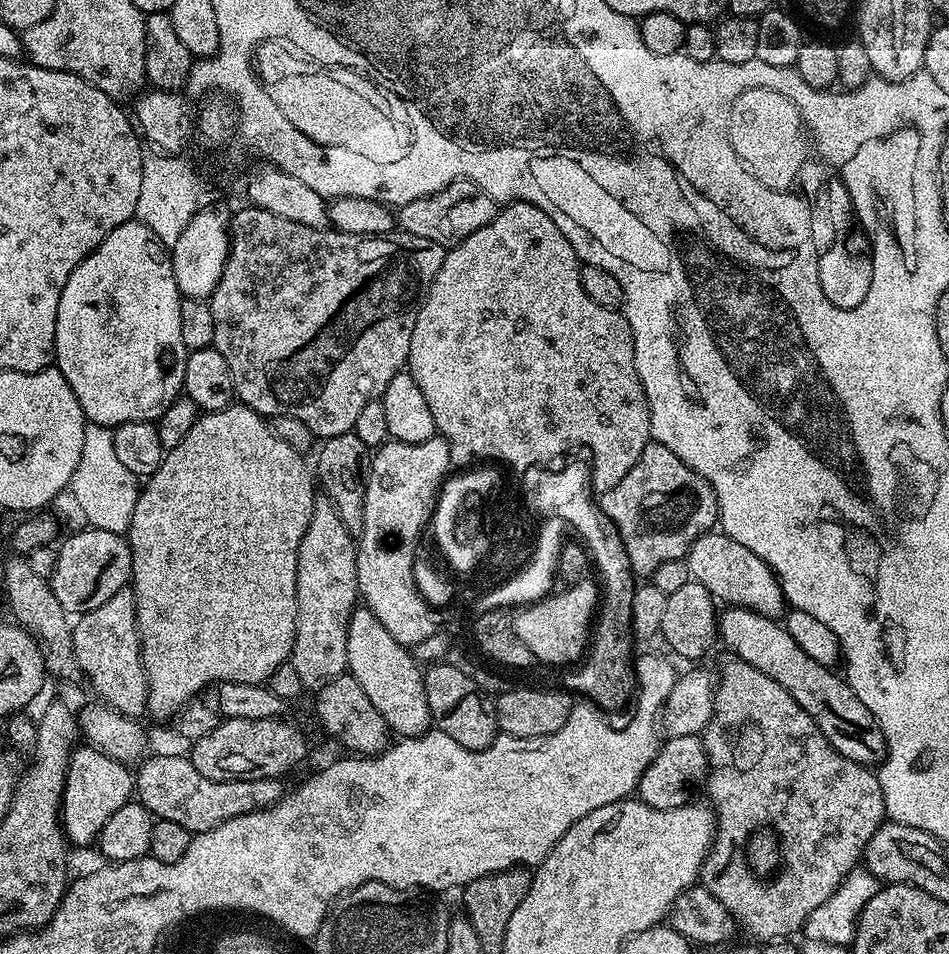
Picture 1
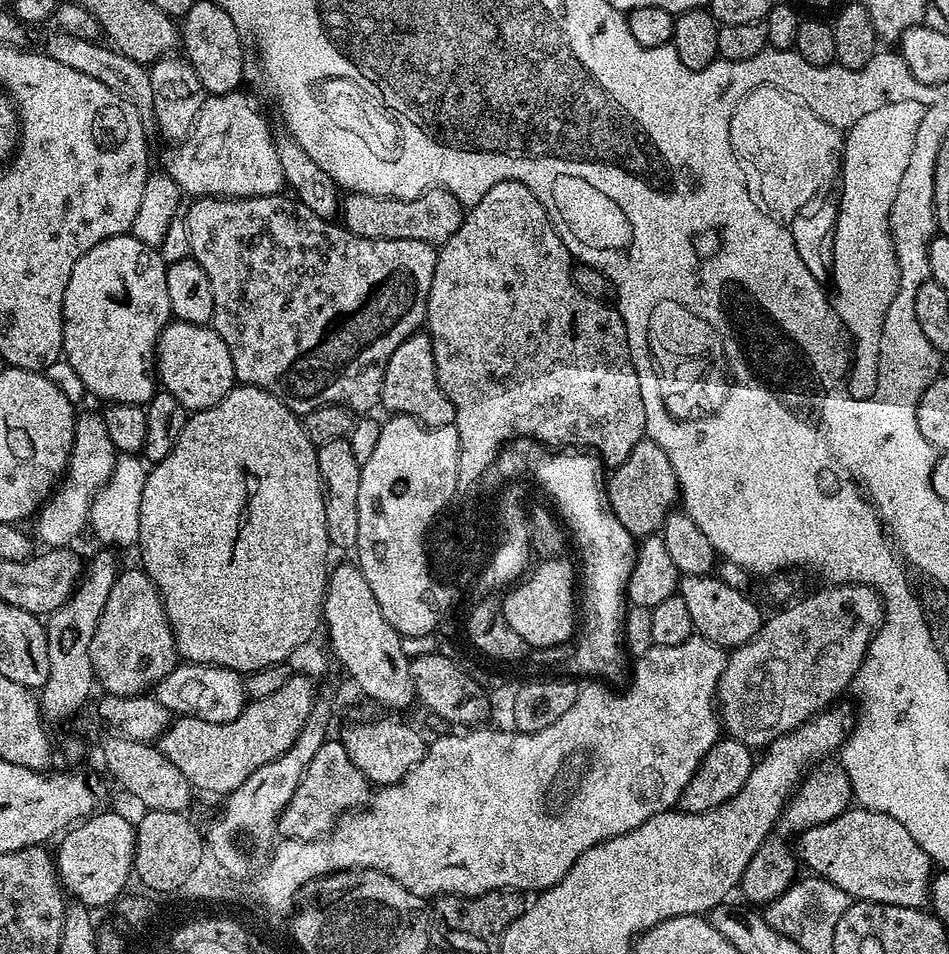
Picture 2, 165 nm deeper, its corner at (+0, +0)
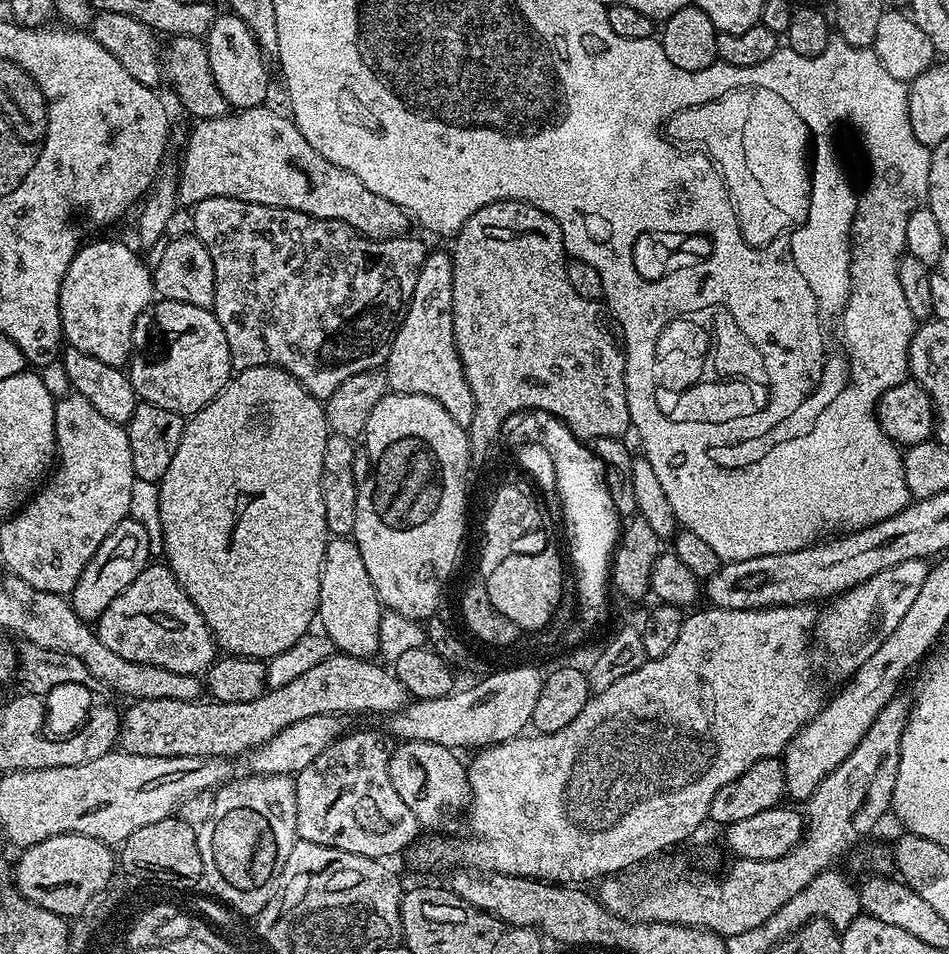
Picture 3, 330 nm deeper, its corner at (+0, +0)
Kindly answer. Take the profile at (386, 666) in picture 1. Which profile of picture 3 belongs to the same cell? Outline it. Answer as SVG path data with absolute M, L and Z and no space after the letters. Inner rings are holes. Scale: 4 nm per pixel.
M351 538L329 539L322 566L320 579L320 611L318 624L321 624L323 635L331 640L333 649L345 656L372 658L380 651L379 622L382 615L382 605L378 594L374 590L374 582L370 582L370 573L362 562L362 554L358 554L356 541Z

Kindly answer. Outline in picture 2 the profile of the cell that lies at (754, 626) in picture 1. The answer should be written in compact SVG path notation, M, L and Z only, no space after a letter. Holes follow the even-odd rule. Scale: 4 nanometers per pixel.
M715 574L681 576L678 594L682 602L686 602L693 629L719 648L741 648L749 640L755 640L760 632L762 615L759 606L751 600L751 595L726 586L726 582L722 582Z

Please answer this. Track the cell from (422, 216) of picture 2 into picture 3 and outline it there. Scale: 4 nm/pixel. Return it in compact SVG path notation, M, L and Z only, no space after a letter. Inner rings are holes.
M268 107L245 108L193 123L192 133L184 144L184 161L178 171L178 200L181 205L195 206L215 196L234 198L258 206L298 210L319 220L341 220L369 240L389 240L409 231L410 217L402 210L402 206L394 206L394 202L382 198L382 194L374 194L374 190L362 186L362 182L354 178L350 170L342 170L342 166L326 162L326 158L322 158L322 154L310 146L295 120Z

